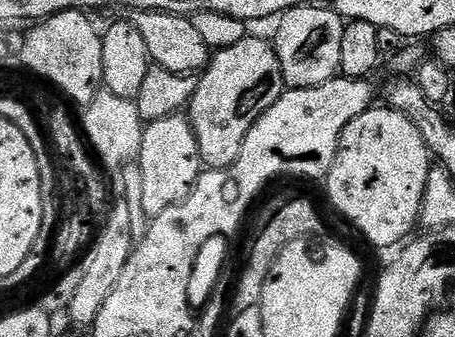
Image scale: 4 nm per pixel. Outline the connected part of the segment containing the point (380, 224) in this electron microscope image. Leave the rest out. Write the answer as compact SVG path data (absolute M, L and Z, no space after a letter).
M374 106L359 114L359 118L355 118L355 122L343 130L323 185L329 191L329 200L339 215L346 216L375 247L389 248L392 244L400 245L410 235L408 232L418 227L430 167L431 153L425 145L423 134L415 130L413 123L393 108Z

